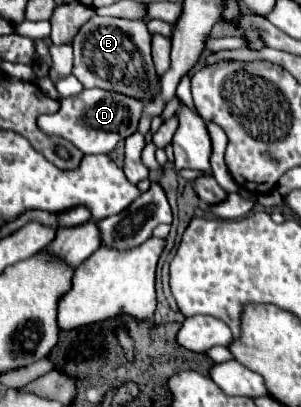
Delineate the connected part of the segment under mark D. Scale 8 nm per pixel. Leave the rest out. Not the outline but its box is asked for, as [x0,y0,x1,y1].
[38,88,142,154]

